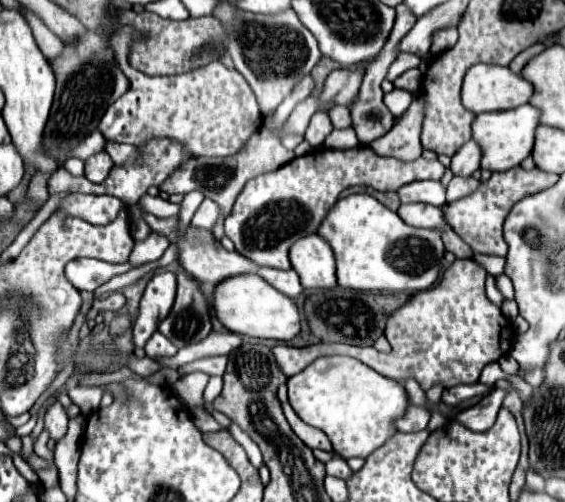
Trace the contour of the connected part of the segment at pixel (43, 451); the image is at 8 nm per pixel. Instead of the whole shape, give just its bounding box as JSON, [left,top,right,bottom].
[34,430,54,464]

